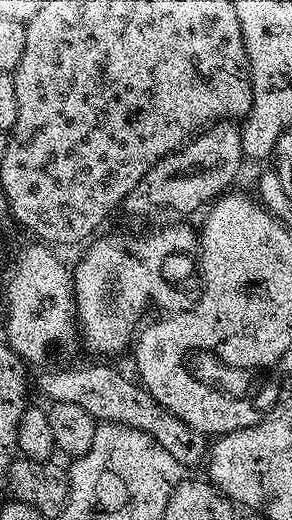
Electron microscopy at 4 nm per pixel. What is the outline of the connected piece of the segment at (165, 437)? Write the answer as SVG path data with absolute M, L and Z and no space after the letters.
M95 361L92 367L75 367L72 371L43 371L39 375L39 391L51 403L60 403L61 401L73 401L73 405L81 405L81 409L85 409L85 413L92 415L99 423L123 423L127 427L136 427L145 433L149 433L149 437L153 437L153 441L157 441L157 445L161 445L161 449L166 449L169 457L174 457L184 469L191 469L204 462L209 454L209 439L202 431L194 431L189 425L185 425L185 421L181 421L181 417L177 417L173 413L169 413L169 409L165 409L152 397L148 395L146 389L138 382L126 379L125 376L119 375L119 371L115 367L106 367L106 362Z

